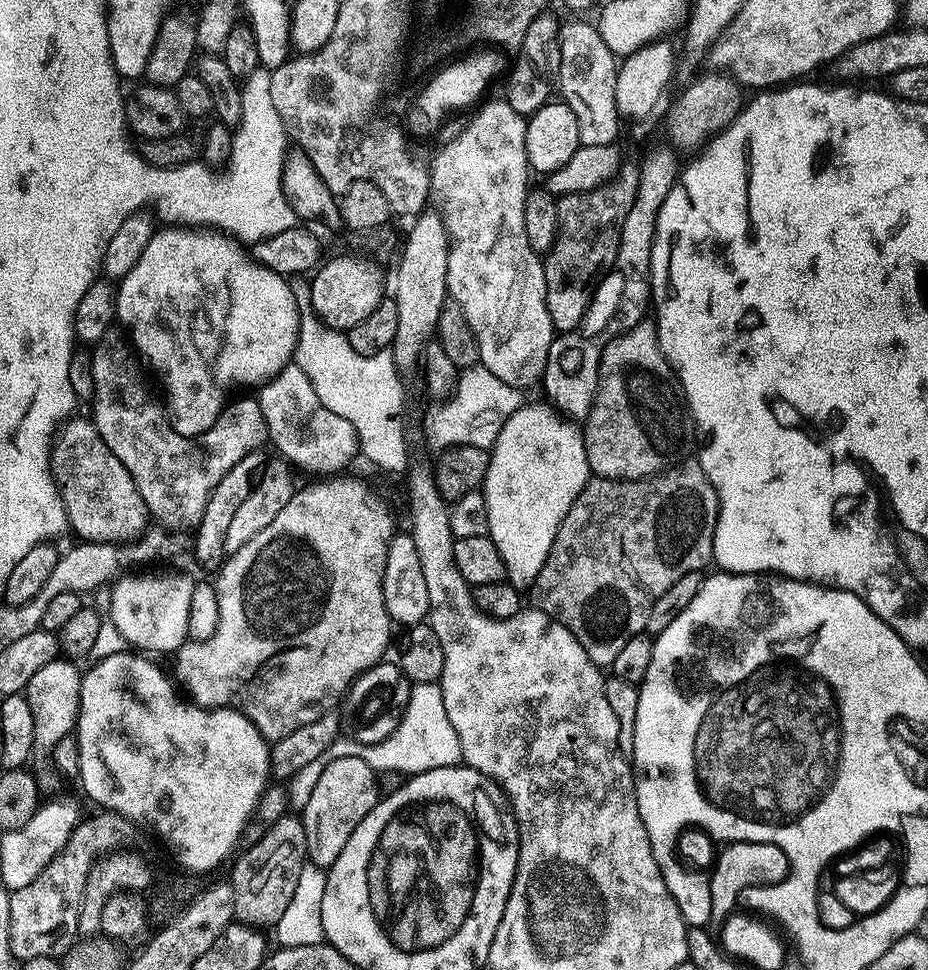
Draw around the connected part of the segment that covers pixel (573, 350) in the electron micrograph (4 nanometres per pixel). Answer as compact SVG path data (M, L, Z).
M560 334L553 339L548 348L548 359L544 362L542 381L547 403L572 422L583 422L588 419L592 403L600 381L601 341L591 340L588 336Z

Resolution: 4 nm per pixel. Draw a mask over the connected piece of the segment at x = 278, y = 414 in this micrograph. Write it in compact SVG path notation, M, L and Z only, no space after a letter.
M295 362L287 364L271 380L259 385L258 392L262 418L268 427L268 440L289 465L298 464L314 472L334 474L338 468L357 459L356 431L346 418L338 418L338 414L322 406L310 378Z

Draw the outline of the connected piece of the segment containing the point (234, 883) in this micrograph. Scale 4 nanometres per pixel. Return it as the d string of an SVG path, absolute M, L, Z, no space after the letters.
M292 815L272 820L265 827L262 838L248 844L245 852L235 857L230 883L234 890L235 919L241 924L274 926L278 918L282 918L286 906L290 906L290 897L298 887L298 874L302 874L308 860L304 821L299 815Z

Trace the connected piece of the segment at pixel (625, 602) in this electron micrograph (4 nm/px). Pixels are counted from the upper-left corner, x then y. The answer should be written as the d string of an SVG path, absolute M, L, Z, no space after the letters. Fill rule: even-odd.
M677 463L675 466L669 466L663 472L657 472L654 476L647 476L644 480L607 480L601 476L589 479L588 485L580 491L578 498L574 498L574 506L562 518L562 526L558 526L558 534L554 538L554 546L550 546L550 554L538 570L538 576L530 589L532 595L531 607L537 612L545 612L552 620L557 620L562 626L566 626L576 637L586 650L586 654L598 666L610 666L614 662L614 657L618 655L618 650L630 642L630 638L641 635L647 629L650 610L682 574L691 572L703 573L707 564L713 563L712 559L712 539L716 529L716 517L718 515L718 501L714 486L706 478L706 474L700 468L699 463L684 464Z

